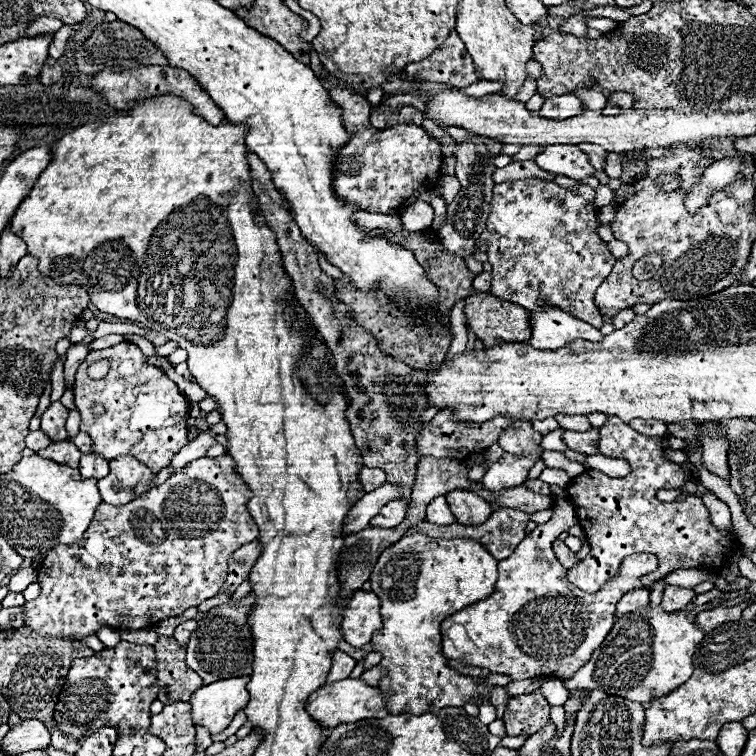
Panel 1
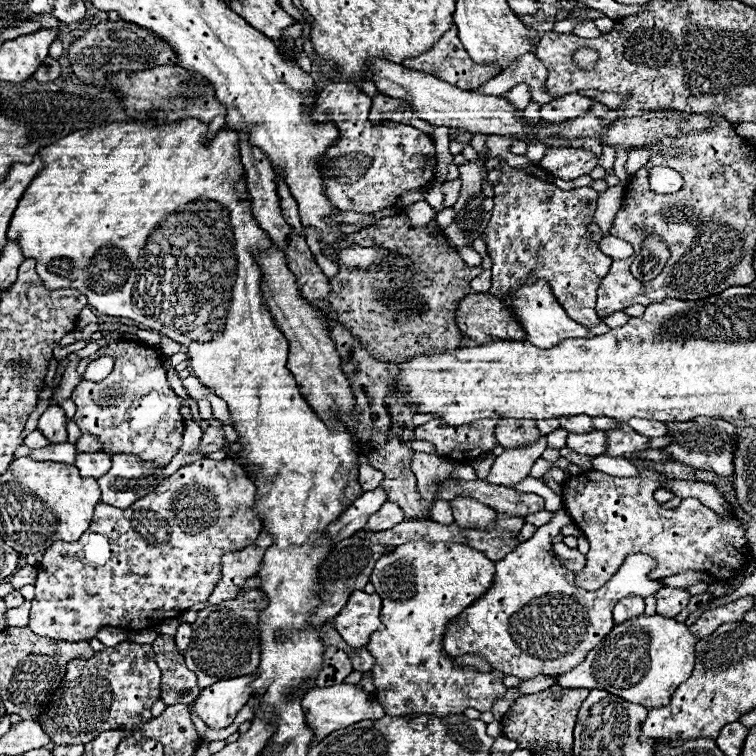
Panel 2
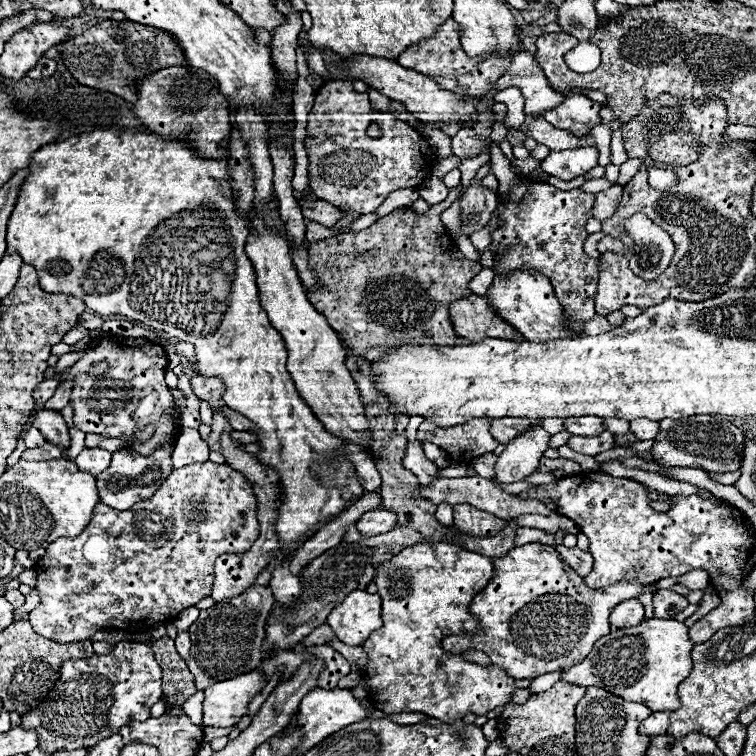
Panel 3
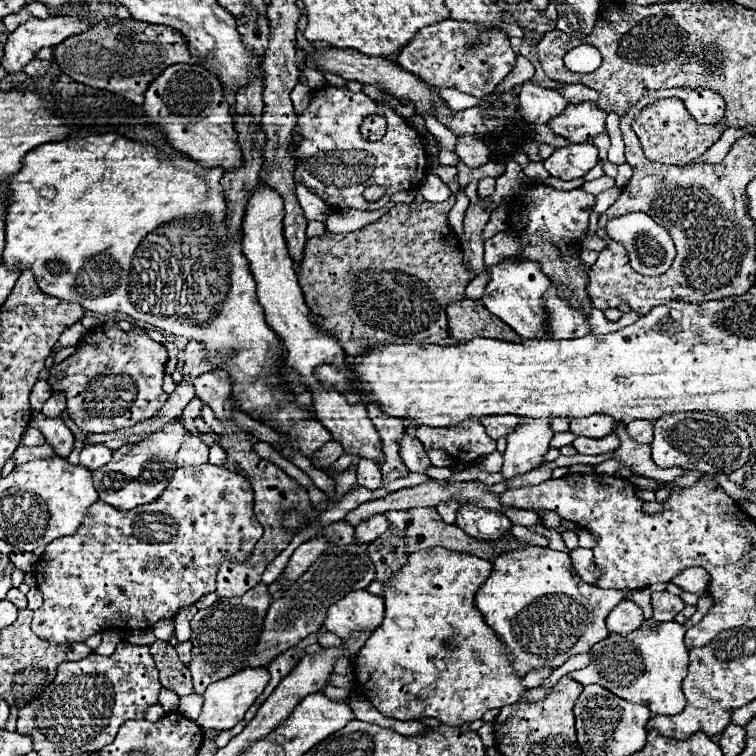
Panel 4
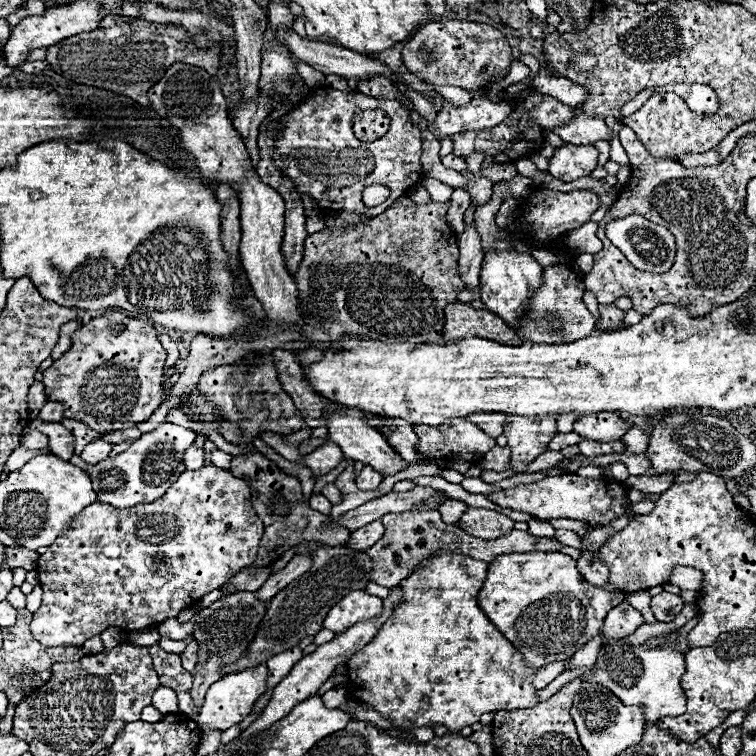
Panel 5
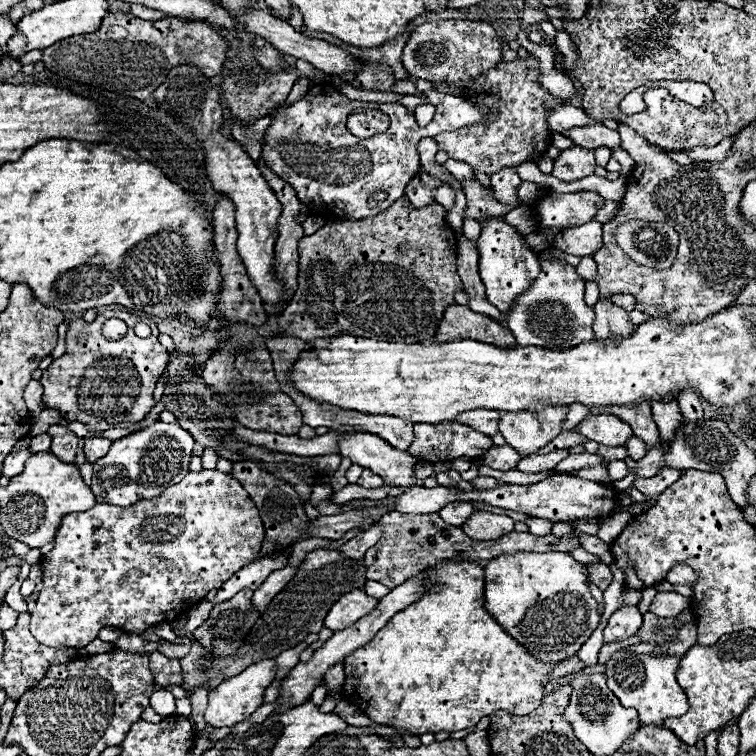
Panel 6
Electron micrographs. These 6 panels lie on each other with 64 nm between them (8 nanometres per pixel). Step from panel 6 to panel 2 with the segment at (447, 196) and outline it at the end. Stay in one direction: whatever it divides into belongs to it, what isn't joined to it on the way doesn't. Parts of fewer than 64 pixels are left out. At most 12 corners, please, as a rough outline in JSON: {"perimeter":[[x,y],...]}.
{"perimeter":[[430,182],[422,190],[434,210],[442,210],[442,184]]}

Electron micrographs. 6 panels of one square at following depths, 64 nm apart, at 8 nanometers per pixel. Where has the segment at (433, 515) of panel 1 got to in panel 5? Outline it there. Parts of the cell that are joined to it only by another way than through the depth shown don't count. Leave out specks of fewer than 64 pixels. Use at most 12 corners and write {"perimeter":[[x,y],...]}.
{"perimeter":[[460,500],[444,502],[438,508],[444,522],[458,524],[464,510]]}

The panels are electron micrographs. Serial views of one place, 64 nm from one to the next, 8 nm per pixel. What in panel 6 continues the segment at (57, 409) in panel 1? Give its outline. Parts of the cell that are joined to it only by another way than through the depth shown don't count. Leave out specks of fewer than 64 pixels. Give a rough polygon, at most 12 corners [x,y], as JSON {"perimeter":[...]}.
{"perimeter":[[66,426],[48,428],[50,452],[64,462],[74,462],[78,438]]}

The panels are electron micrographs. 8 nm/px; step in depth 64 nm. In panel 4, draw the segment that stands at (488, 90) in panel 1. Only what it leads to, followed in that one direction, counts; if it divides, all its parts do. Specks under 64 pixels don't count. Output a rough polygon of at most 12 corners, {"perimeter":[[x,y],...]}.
{"perimeter":[[536,80],[518,98],[522,118],[548,124],[566,110],[566,100]]}

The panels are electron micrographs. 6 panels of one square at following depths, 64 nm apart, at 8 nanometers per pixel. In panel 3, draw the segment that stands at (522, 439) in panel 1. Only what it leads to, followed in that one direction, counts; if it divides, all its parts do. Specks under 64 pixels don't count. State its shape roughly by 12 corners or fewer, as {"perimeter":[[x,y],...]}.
{"perimeter":[[492,418],[490,432],[498,442],[510,442],[528,430],[528,418]]}

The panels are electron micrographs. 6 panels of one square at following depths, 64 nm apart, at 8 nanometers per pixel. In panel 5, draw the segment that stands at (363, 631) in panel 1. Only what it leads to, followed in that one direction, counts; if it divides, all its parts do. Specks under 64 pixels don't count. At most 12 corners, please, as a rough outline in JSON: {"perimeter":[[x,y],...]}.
{"perimeter":[[354,590],[330,608],[324,628],[340,632],[376,618],[382,598]]}

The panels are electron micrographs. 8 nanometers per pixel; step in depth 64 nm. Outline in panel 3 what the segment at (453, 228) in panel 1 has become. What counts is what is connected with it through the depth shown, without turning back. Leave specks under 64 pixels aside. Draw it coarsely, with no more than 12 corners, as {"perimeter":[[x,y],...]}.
{"perimeter":[[470,184],[462,198],[462,232],[482,230],[498,206],[496,192]]}

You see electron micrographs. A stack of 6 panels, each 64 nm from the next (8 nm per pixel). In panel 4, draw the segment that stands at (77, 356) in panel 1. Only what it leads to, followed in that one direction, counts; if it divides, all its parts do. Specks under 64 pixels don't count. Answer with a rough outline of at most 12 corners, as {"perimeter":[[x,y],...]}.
{"perimeter":[[56,394],[44,402],[42,414],[58,418],[66,408],[66,398]]}

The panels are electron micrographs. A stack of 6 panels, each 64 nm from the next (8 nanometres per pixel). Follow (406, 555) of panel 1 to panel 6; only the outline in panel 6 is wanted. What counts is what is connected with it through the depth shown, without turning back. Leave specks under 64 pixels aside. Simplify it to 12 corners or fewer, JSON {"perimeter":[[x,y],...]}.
{"perimeter":[[484,568],[344,658],[340,694],[412,736],[542,704],[538,662],[484,608]]}

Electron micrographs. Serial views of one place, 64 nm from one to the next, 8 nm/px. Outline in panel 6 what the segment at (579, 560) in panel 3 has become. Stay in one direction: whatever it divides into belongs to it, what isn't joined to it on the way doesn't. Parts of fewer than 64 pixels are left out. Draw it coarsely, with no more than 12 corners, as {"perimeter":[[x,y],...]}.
{"perimeter":[[606,564],[588,566],[590,580],[606,590],[612,572]]}

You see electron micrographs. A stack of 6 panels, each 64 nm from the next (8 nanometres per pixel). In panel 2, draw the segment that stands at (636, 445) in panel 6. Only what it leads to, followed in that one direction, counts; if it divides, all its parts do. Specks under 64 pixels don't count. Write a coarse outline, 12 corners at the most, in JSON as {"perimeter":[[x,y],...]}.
{"perimeter":[[632,418],[632,426],[646,438],[664,436],[664,422]]}

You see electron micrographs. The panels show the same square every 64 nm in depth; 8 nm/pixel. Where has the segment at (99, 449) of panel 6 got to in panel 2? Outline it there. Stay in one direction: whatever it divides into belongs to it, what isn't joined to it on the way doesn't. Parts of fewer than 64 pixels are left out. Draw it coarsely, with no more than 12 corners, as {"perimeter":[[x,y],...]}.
{"perimeter":[[78,452],[82,476],[100,478],[110,470],[106,452]]}

